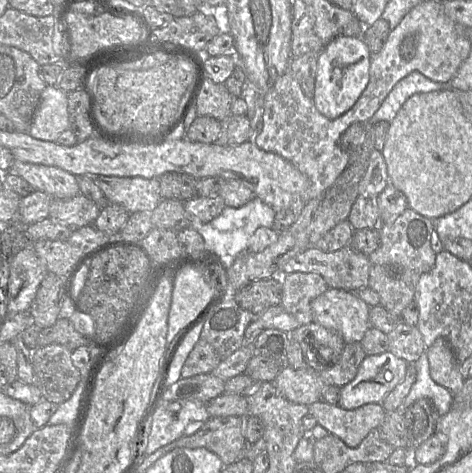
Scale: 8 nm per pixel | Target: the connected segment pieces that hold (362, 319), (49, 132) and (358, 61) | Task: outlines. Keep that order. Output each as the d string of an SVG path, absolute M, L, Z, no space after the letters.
M328 288L311 302L313 322L337 332L345 343L360 342L371 327L370 306L352 291Z
M56 85L42 91L28 134L35 139L56 142L70 128L68 94Z
M339 36L318 54L314 103L317 110L333 120L350 110L369 82L371 53L361 37Z

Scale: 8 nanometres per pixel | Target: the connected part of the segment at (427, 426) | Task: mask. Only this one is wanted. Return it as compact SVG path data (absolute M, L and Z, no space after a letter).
M428 398L415 401L402 412L402 415L408 436L408 444L405 449L413 452L435 434L440 416L434 403Z

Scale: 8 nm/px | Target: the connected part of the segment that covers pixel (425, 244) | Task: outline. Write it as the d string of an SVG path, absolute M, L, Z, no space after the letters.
M407 208L392 223L380 223L379 247L369 255L368 287L380 297L380 305L389 313L400 316L415 301L415 290L422 274L432 270L436 253L431 247L432 220Z

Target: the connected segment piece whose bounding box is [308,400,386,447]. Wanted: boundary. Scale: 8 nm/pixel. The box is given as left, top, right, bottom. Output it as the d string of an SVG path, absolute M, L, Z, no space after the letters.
M322 400L309 405L308 412L316 418L319 425L330 434L339 437L349 447L357 447L371 431L378 429L386 415L381 403L369 403L352 410L346 410Z

